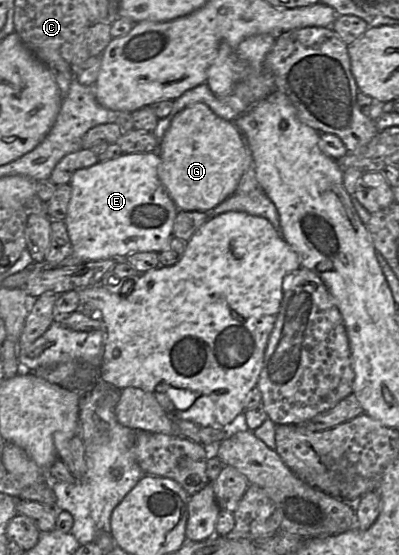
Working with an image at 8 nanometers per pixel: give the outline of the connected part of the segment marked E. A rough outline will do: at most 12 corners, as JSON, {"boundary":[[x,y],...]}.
{"boundary":[[156,152],[74,172],[64,219],[91,262],[164,250],[178,209]]}

